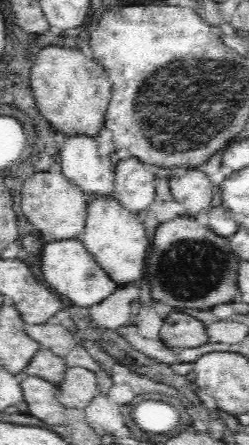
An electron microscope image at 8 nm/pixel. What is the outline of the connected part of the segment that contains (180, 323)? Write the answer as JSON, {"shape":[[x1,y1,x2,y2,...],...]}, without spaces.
{"shape":[[174,312,163,321,159,338,166,346,180,350,180,348,196,348,196,346,208,343,206,325,197,318]]}

